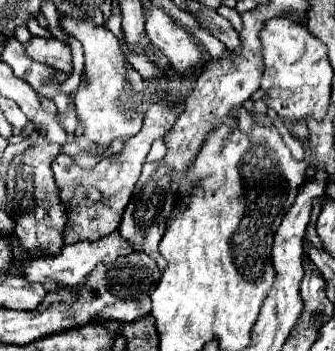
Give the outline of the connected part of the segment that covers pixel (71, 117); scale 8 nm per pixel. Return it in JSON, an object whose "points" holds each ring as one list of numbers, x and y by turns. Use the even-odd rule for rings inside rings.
{"points":[[76,91,70,93,70,107,68,107,68,111,56,115,56,117,60,117,60,125,64,125,64,129,68,129,68,139,70,139,70,141,72,141,72,137,74,137,74,133,76,133,76,127,78,127,78,115,76,115,76,111,74,111,74,107,72,107,72,97,74,97,74,95,76,95]]}

